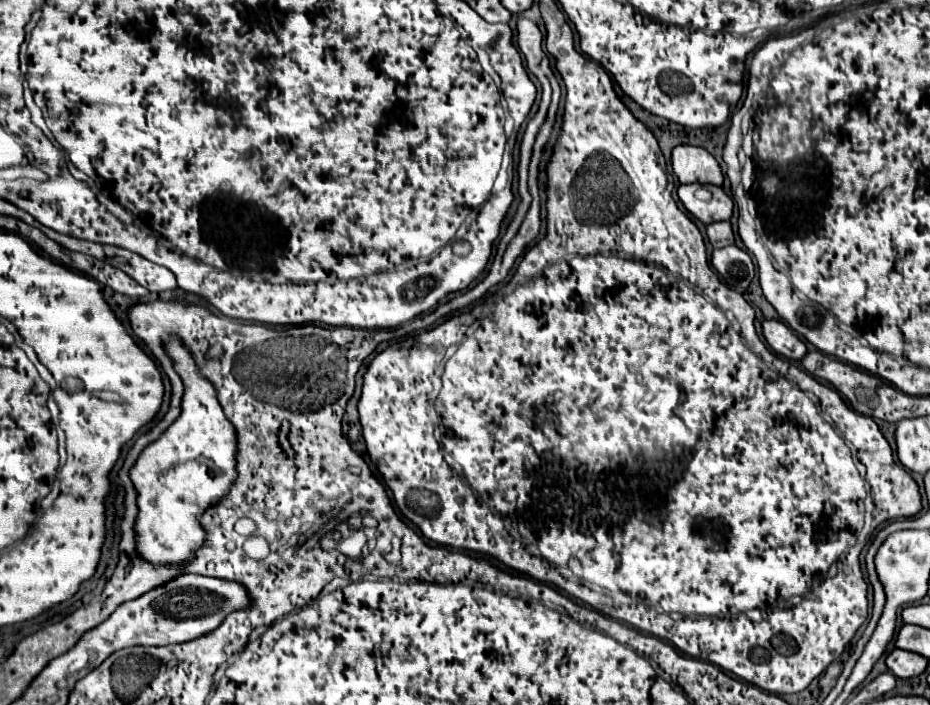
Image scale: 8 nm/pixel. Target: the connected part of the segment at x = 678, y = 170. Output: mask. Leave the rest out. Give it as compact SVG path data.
M677 145L671 155L671 165L679 183L723 185L723 173L719 163L703 147Z

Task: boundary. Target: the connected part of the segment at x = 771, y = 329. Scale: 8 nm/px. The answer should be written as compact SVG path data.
M763 321L763 337L777 355L791 361L799 361L807 353L805 343L783 321Z

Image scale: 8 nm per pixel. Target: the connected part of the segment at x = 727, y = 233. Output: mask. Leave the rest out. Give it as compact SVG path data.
M717 221L717 223L707 225L707 237L709 237L709 243L711 243L715 249L717 249L717 247L733 245L733 239L735 239L729 221Z

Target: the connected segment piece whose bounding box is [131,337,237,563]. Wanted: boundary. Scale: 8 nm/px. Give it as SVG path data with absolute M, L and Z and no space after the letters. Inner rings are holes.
M169 337L167 351L185 383L183 413L155 443L145 447L131 469L131 479L139 491L137 551L151 563L183 563L193 557L197 545L205 539L199 515L229 491L237 463L235 429L227 421L213 385L199 373L177 337Z

